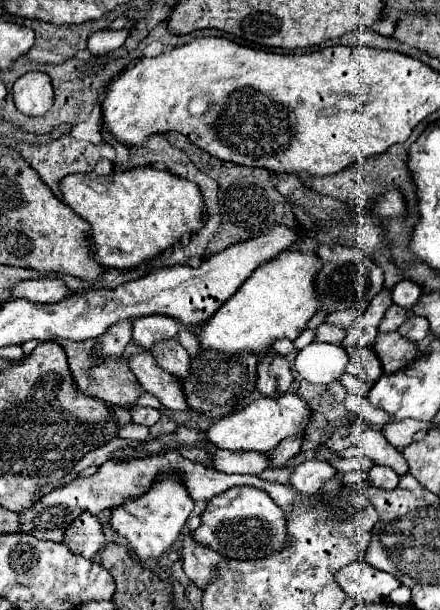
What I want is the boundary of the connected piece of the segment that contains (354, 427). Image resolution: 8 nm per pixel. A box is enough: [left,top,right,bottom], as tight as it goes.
[325,420,407,474]

